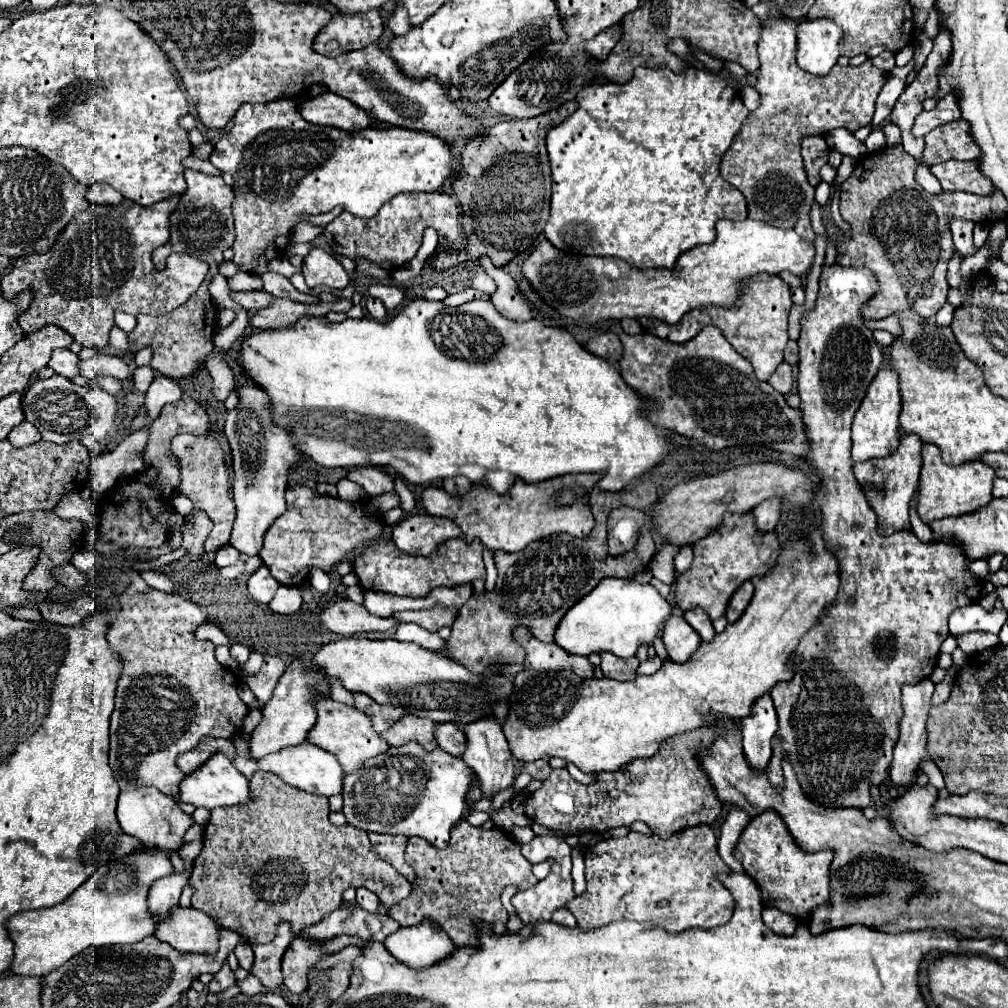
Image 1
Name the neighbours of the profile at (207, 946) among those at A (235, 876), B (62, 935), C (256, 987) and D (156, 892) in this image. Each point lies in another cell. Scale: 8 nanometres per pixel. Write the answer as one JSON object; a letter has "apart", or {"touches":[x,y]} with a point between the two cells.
{"A":{"touches":[208,915]},"B":{"touches":[155,924]},"C":"apart","D":{"touches":[165,917]}}

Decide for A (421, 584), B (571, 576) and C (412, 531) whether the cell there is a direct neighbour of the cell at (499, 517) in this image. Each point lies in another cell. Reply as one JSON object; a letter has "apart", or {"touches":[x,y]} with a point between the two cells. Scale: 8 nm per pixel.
{"A":{"touches":[473,540]},"B":{"touches":[559,532]},"C":{"touches":[446,518]}}

